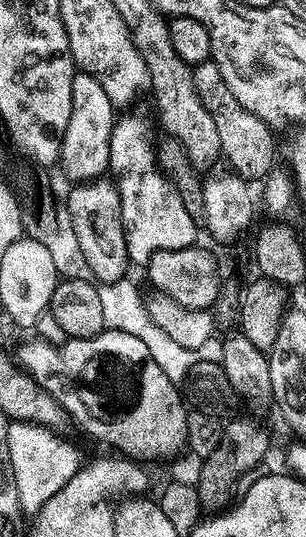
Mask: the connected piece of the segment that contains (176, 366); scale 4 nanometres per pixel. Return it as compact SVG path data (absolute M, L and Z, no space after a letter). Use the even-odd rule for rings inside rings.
M131 279L116 281L110 285L101 283L99 285L99 295L102 299L102 318L105 329L128 332L142 340L147 345L154 362L162 368L170 381L177 384L181 383L186 379L190 368L200 361L220 363L222 360L225 343L222 340L219 341L219 337L213 335L198 348L190 349L175 343L170 336L166 335L166 332L162 331L162 328L158 328L150 320L145 299L143 296L141 298L137 286L132 283Z

